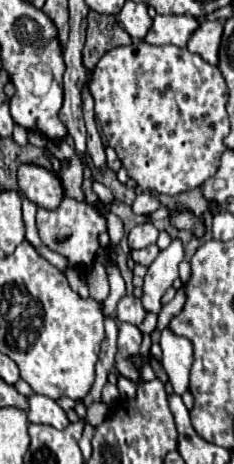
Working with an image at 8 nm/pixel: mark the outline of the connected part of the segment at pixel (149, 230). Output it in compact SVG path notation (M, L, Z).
M141 223L141 225L135 225L127 239L129 239L129 247L131 249L145 249L147 245L153 245L157 241L157 235L159 231L155 229L153 223Z

